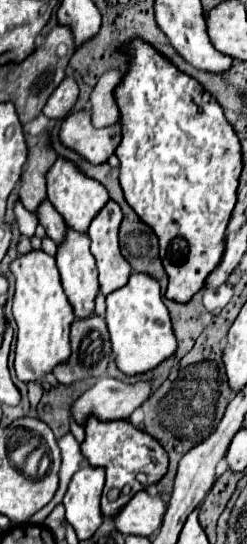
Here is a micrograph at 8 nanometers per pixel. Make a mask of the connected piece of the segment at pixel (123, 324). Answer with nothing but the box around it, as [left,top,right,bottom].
[106,272,176,374]

